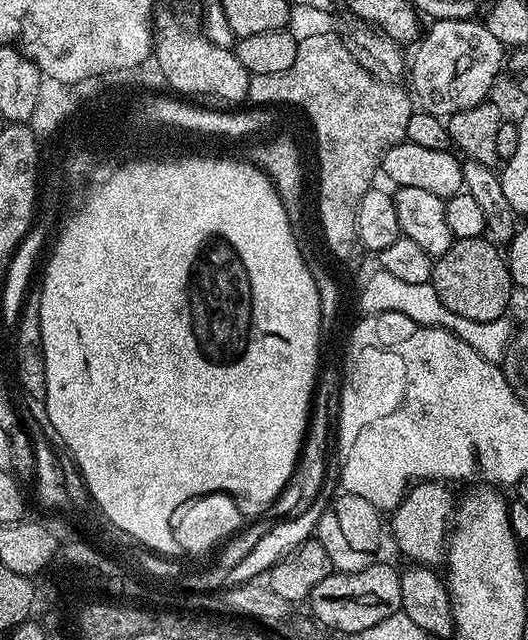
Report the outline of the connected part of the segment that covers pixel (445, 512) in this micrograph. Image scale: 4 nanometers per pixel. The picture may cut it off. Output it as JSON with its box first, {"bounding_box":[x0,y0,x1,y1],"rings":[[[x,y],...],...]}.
{"bounding_box":[392,480,455,564],"rings":[[[437,480],[416,483],[410,486],[404,500],[392,511],[393,542],[401,549],[403,557],[410,558],[410,563],[436,564],[442,561],[455,517],[455,497],[448,488]]]}

